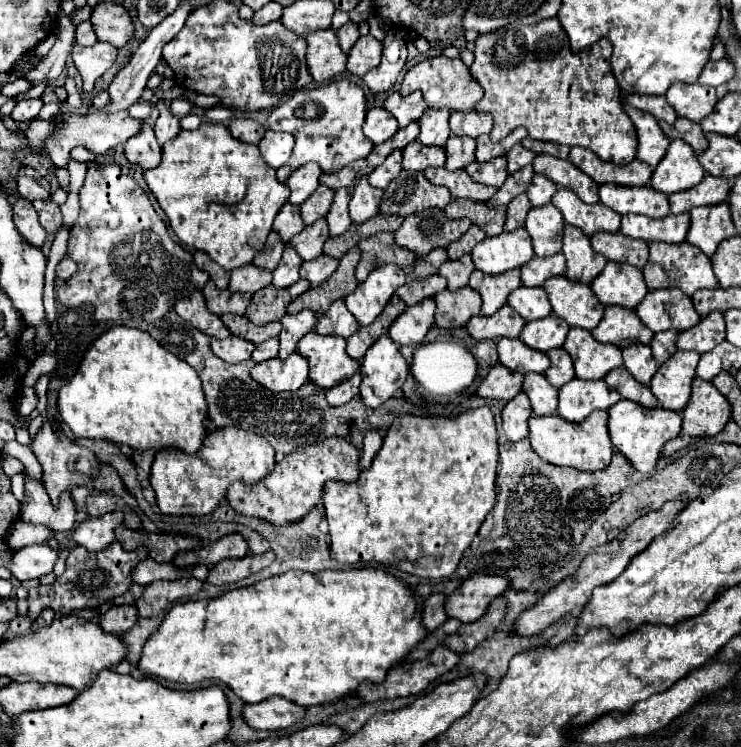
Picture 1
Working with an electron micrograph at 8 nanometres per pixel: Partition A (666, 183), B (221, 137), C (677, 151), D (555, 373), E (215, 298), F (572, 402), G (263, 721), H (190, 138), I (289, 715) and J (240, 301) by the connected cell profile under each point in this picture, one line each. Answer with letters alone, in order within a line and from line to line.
A C
B H
D
E J
F
G I

